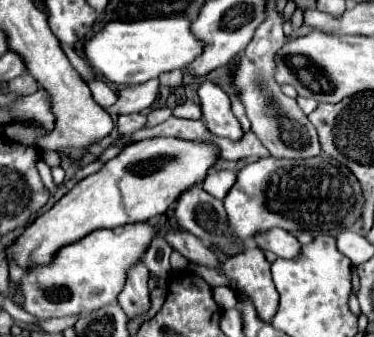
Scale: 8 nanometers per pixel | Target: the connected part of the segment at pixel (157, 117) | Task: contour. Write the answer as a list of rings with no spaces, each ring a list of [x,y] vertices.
[[[153,109],[153,111],[149,113],[149,117],[147,117],[147,125],[145,125],[145,127],[155,127],[155,125],[167,121],[171,115],[173,115],[171,109]]]

